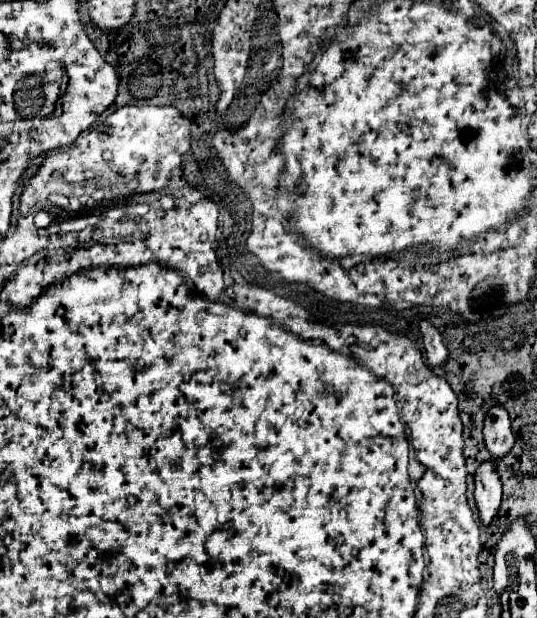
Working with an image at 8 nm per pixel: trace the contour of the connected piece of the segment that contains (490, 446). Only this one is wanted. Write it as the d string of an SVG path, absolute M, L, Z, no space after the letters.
M493 406L485 418L485 426L483 426L483 438L485 438L485 446L491 452L491 456L495 460L505 458L511 448L513 448L513 432L511 432L511 422L509 416L503 408Z

